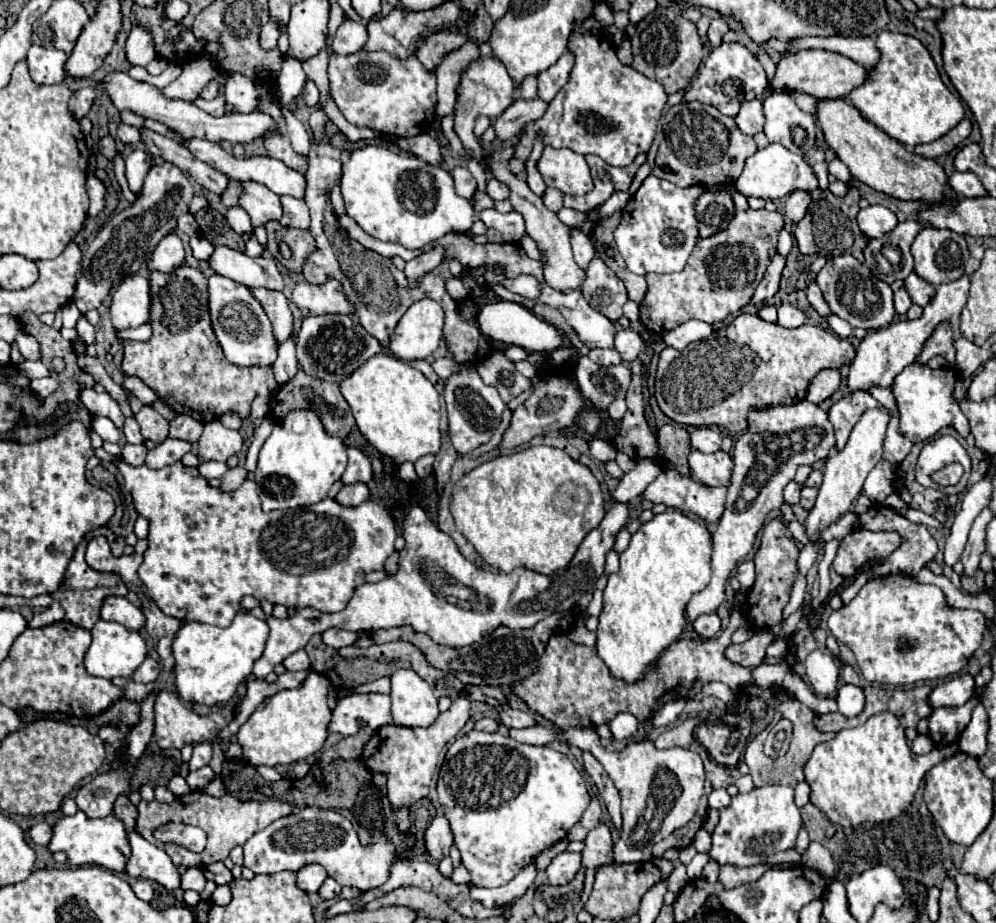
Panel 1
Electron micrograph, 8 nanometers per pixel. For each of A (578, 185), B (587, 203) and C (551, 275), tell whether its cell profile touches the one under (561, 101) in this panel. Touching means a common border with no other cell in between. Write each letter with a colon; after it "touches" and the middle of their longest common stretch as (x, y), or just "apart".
A: touches (565, 147)
B: touches (610, 164)
C: touches (514, 151)

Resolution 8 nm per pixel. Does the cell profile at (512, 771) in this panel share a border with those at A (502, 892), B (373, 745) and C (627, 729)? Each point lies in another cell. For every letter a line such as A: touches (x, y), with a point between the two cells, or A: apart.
A: touches (506, 882)
B: touches (449, 743)
C: apart

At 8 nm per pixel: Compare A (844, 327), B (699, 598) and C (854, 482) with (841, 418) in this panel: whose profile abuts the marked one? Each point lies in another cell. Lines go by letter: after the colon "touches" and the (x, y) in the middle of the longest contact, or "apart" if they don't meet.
A: apart
B: touches (833, 430)
C: touches (853, 426)

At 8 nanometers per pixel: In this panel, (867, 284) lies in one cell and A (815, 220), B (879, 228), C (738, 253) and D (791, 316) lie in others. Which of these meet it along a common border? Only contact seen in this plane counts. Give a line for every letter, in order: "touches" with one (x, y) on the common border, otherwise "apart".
A: touches (847, 254)
B: apart
C: apart
D: apart

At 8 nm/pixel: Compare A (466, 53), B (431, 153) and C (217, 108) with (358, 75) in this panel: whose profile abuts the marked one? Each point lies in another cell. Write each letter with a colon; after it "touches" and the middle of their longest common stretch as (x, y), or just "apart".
A: touches (436, 93)
B: touches (412, 136)
C: apart

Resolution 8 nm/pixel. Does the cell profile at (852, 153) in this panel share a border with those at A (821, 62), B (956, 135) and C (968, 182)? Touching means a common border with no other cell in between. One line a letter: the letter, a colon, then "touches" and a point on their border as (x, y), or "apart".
A: touches (832, 99)
B: touches (922, 156)
C: touches (953, 188)

